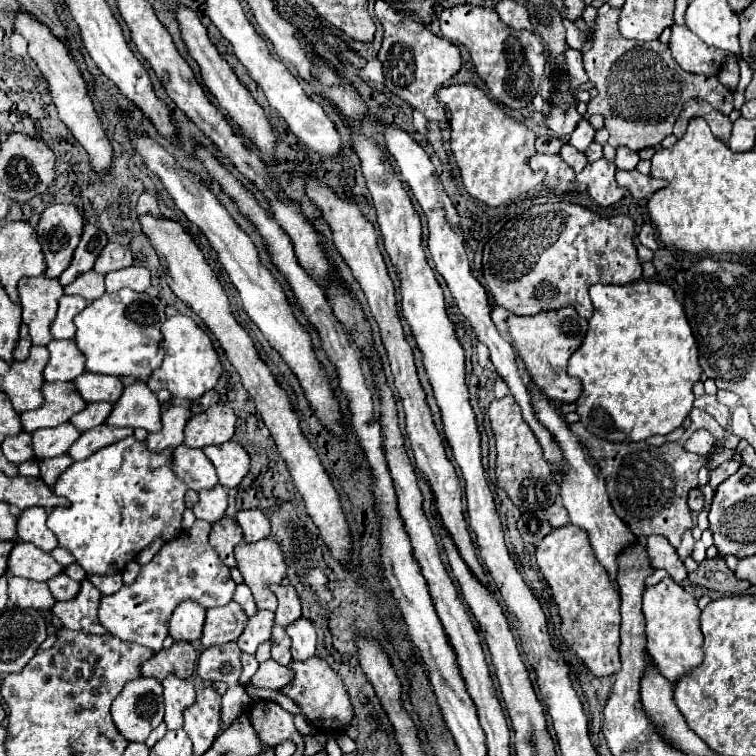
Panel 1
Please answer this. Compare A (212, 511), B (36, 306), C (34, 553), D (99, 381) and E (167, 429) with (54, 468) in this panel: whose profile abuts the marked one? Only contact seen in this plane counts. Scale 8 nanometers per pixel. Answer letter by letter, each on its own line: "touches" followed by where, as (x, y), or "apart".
A: apart
B: apart
C: apart
D: apart
E: apart

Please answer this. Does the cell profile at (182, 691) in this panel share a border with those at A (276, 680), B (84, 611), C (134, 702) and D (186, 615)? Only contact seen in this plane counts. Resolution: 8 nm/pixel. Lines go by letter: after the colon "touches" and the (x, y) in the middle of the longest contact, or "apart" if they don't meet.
A: apart
B: apart
C: touches (162, 701)
D: apart

